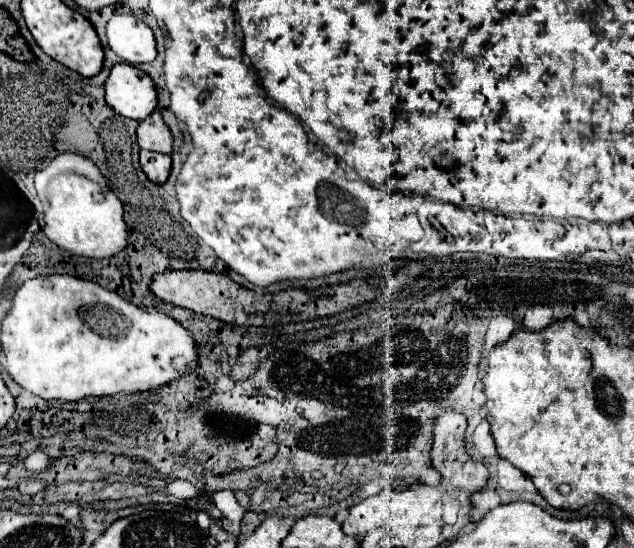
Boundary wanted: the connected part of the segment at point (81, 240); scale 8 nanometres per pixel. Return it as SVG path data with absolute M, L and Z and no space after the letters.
M78 154L56 156L36 174L36 190L44 204L44 234L62 250L86 258L110 258L126 248L128 228L122 218L122 202L108 188L98 168Z

